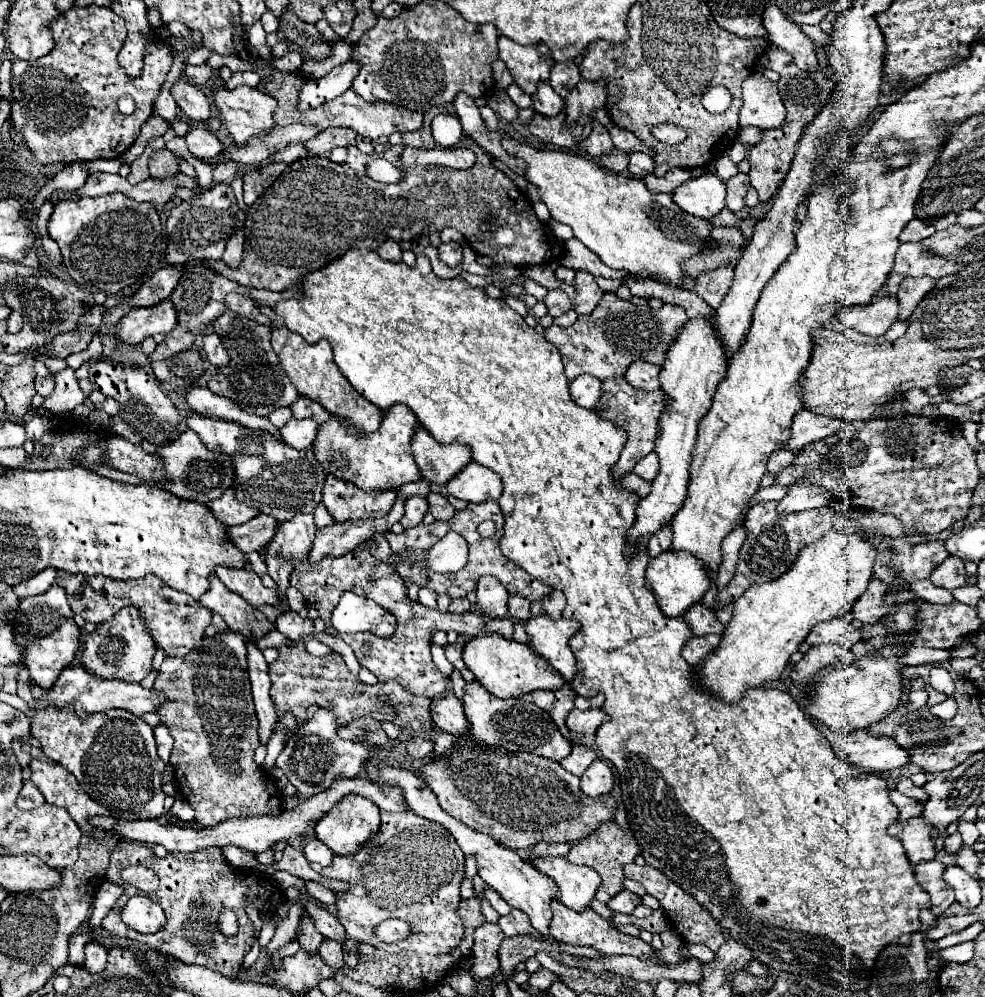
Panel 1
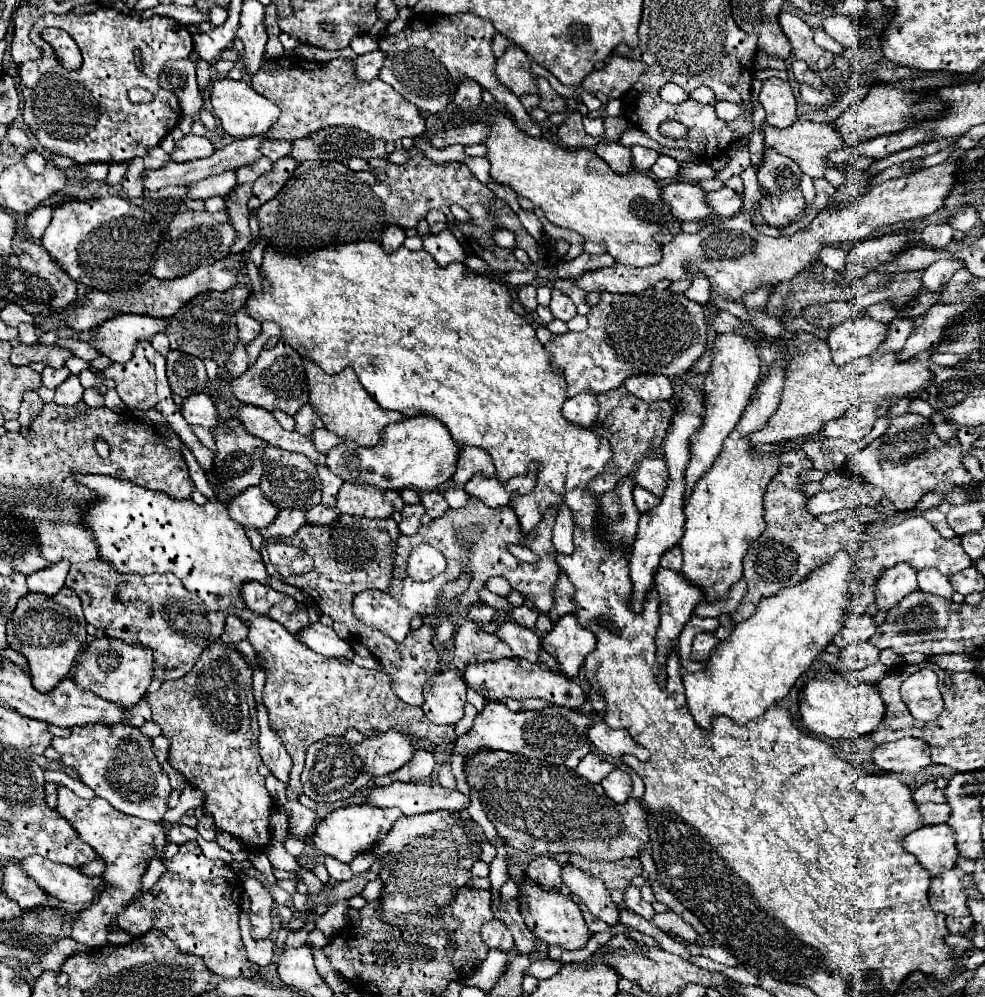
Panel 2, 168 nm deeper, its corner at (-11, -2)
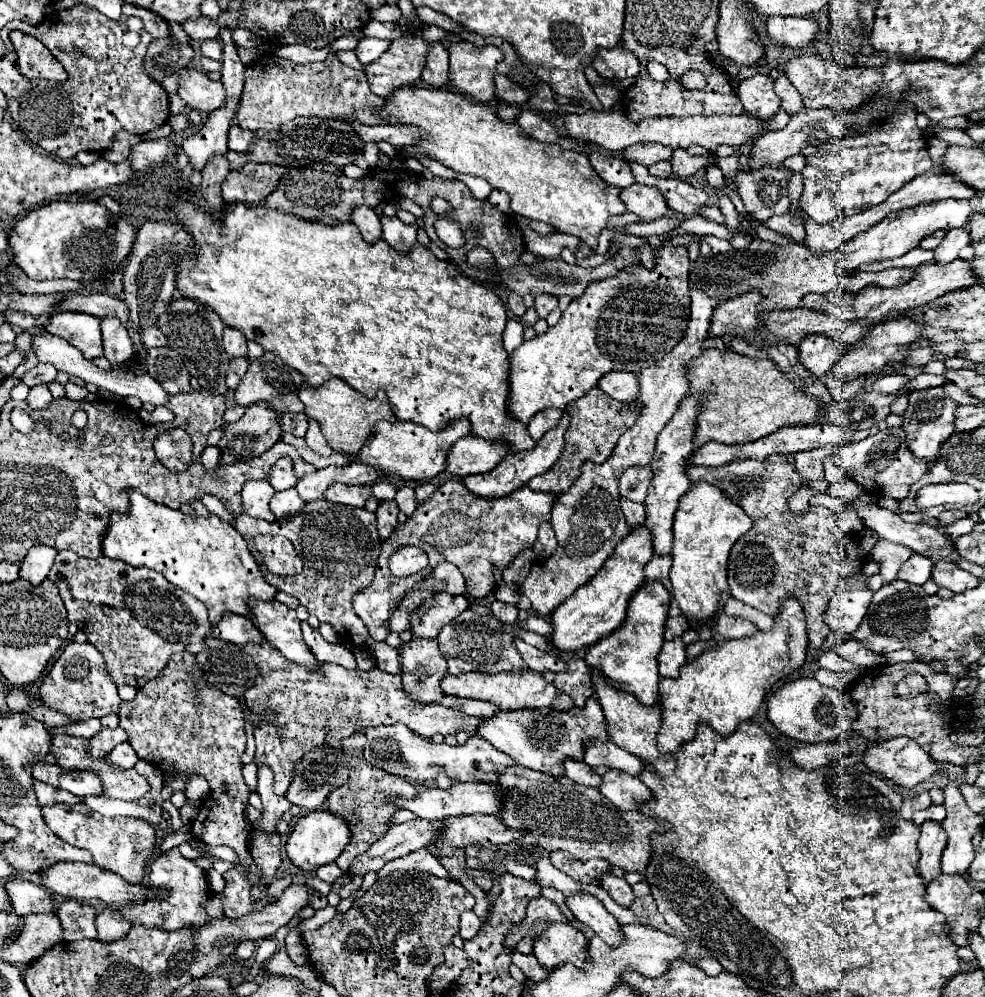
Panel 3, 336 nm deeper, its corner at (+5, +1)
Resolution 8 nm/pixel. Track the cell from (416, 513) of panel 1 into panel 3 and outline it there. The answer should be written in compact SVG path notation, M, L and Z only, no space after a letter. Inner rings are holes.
M384 501L378 509L376 509L376 525L378 525L378 535L382 541L386 541L390 537L390 533L396 529L398 525L398 507L394 501Z

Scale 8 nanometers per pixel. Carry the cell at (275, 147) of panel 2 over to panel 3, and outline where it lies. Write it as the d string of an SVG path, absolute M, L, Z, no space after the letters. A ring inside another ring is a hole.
M232 125L228 131L228 147L230 151L238 151L238 153L246 153L248 147L252 143L252 131L244 131L238 125Z

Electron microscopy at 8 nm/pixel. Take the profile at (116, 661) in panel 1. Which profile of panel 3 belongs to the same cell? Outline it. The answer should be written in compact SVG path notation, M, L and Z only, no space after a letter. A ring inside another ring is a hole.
M70 641L62 651L60 659L52 665L48 679L38 687L38 697L42 703L58 713L64 713L72 723L82 723L90 717L104 717L108 713L118 713L122 703L112 677L106 673L106 663L90 643Z

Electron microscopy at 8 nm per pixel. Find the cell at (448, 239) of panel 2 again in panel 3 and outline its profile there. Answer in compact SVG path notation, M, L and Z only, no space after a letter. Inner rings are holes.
M384 213L380 215L382 221L382 237L396 249L402 253L408 253L414 245L416 245L416 231L418 225L404 225L398 217L386 217Z

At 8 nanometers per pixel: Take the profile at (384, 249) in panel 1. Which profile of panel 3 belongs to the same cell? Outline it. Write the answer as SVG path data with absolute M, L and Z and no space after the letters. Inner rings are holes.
M356 207L352 209L352 223L360 229L362 237L372 243L380 239L380 217L370 207Z

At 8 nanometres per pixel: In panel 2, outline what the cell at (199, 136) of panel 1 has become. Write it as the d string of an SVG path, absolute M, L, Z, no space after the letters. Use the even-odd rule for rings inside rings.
M188 134L176 144L176 150L170 156L174 162L188 162L196 158L208 158L212 154L214 154L214 144L206 136Z

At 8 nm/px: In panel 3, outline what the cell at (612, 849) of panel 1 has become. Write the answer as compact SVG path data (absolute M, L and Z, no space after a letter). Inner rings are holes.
M552 851L552 865L580 883L600 885L602 875L608 873L610 863L606 863L604 859L578 861L578 859L568 859L566 855L568 855L566 851Z

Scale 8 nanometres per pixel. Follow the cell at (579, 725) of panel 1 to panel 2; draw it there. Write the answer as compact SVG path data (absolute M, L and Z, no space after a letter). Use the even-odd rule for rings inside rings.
M596 722L588 728L590 742L606 756L620 758L622 754L634 754L638 760L648 760L648 750L640 748L624 728L610 728L606 722Z

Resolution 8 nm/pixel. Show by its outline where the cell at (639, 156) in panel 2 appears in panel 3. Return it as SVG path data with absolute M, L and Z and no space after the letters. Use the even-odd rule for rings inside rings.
M638 143L638 145L632 145L626 151L622 151L622 155L626 159L634 159L634 161L638 161L642 165L652 165L656 161L670 159L672 149L664 147L664 145L658 145L658 143Z

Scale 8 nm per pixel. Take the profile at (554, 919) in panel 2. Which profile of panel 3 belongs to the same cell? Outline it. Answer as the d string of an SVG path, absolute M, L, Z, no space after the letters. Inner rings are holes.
M552 923L552 927L534 941L534 955L548 973L564 963L584 969L588 963L588 939L570 923Z

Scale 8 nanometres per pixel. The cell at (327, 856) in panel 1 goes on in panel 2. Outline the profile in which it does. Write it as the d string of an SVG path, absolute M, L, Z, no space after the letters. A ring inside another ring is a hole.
M326 856L326 858L324 858L324 864L326 864L326 868L328 868L328 874L330 874L332 878L336 878L336 880L350 880L350 878L354 876L348 864L344 864L344 862L340 862L340 860L332 858L332 856Z

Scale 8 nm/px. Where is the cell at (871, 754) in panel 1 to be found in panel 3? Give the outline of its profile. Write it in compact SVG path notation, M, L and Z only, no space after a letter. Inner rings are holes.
M910 737L878 741L864 751L862 761L870 771L906 789L928 781L938 771L936 761Z

